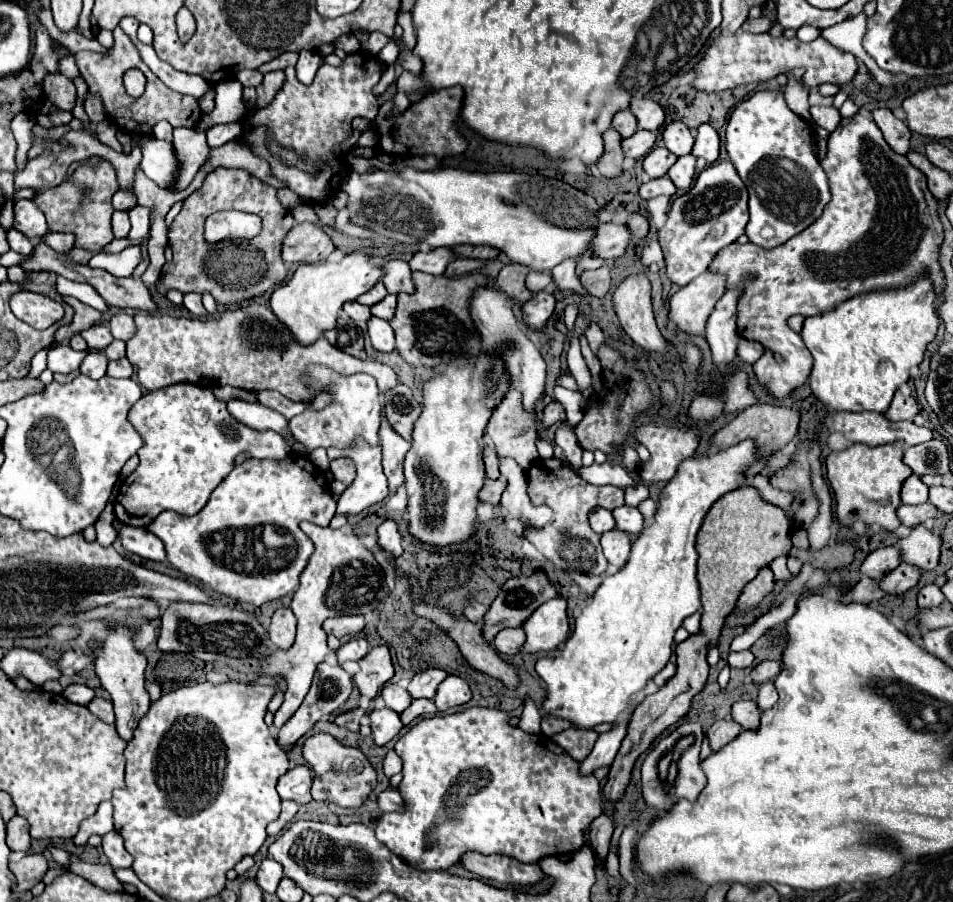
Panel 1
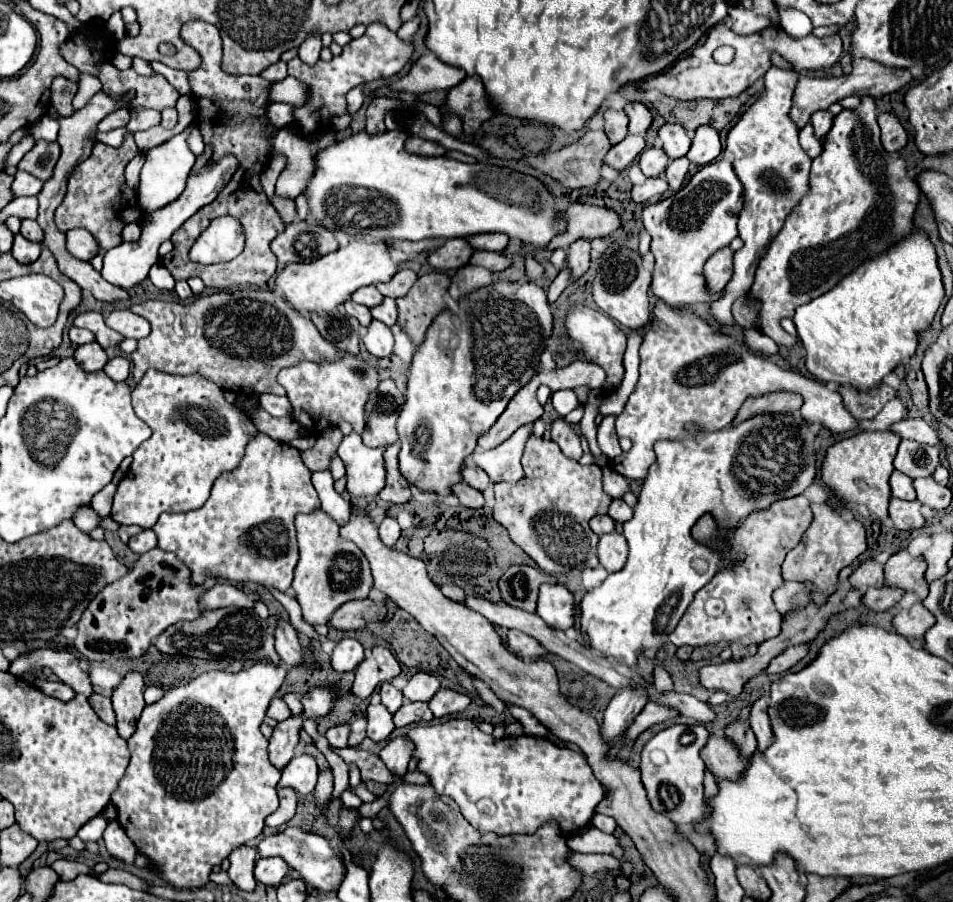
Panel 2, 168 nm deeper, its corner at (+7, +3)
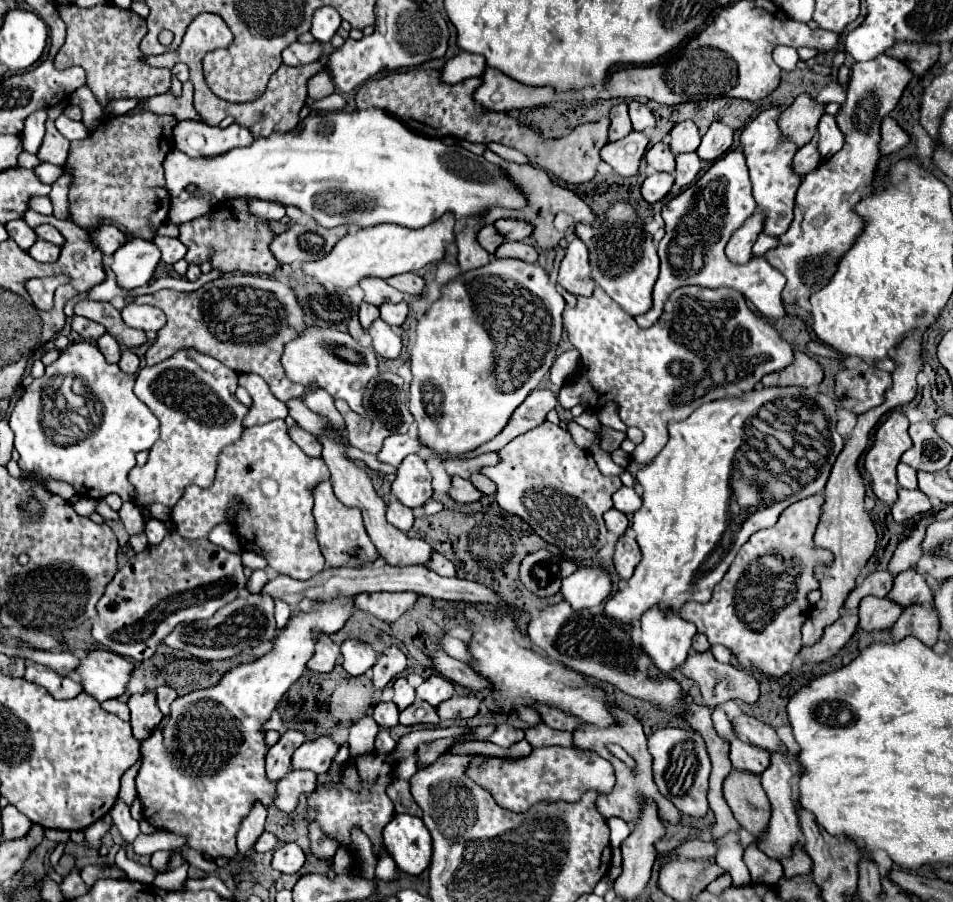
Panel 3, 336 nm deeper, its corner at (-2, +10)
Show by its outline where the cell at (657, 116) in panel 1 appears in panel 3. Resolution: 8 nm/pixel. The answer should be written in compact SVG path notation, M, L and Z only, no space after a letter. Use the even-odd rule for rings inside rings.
M633 100L629 104L629 116L631 116L631 122L633 122L633 130L645 132L645 130L655 128L655 122L657 122L655 120L655 114L643 102Z

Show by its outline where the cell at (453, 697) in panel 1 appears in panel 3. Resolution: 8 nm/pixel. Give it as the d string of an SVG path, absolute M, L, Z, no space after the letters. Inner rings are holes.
M475 694L469 696L451 696L449 700L441 702L437 706L437 714L441 720L451 720L451 718L471 718L479 712L481 698Z

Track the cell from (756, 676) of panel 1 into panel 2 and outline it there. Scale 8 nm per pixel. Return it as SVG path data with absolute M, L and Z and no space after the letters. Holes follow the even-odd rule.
M794 645L788 647L782 655L774 657L766 669L766 673L784 673L788 669L792 669L798 661L802 661L808 655L808 645Z

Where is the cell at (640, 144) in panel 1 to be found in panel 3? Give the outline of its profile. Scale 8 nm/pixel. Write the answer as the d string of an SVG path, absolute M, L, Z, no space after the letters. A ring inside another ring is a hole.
M631 132L623 140L609 142L601 150L601 158L613 166L621 176L633 176L639 168L639 160L645 154L649 138L643 132Z

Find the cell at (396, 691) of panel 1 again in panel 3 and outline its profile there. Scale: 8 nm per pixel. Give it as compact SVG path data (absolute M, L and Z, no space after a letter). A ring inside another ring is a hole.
M397 678L393 684L393 690L395 690L393 702L399 706L399 710L405 710L407 706L411 706L415 702L415 690L407 684L405 678Z

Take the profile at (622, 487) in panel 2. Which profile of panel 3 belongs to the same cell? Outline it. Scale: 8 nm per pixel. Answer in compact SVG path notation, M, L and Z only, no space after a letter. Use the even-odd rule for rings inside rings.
M595 446L595 448L591 450L591 456L595 458L599 470L601 470L605 476L621 476L621 474L625 472L625 468L619 466L619 464L615 464L615 462L605 454L605 452L601 452L599 446Z

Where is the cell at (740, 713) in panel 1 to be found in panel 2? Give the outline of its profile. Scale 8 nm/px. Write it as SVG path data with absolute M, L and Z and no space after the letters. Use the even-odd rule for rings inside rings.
M734 721L732 725L728 725L726 737L728 737L728 741L732 741L732 745L736 745L740 749L740 755L746 761L756 751L756 737L754 737L748 721Z

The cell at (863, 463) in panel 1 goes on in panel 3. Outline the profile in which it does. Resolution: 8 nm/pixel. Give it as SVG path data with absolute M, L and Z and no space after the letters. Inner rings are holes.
M891 412L887 420L877 428L873 446L865 452L865 470L871 476L873 492L885 504L893 504L897 500L897 476L895 466L905 450L911 446L911 438L907 434L909 420L903 412Z

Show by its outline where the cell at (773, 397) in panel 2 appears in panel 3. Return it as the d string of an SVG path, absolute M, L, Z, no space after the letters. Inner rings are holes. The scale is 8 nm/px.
M795 352L795 362L793 366L779 370L777 374L769 374L761 380L763 388L771 386L801 386L801 388L811 388L817 386L823 380L823 370L821 366L807 354Z

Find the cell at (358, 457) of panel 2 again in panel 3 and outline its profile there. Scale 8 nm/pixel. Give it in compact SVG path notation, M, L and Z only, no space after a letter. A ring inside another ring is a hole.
M393 434L385 440L383 450L377 454L377 460L381 464L389 464L397 468L407 454L417 454L421 448L423 448L421 442L411 434Z

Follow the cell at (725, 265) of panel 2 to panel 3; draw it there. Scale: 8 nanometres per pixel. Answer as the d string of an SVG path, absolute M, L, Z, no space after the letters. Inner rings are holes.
M755 212L727 242L725 254L729 262L747 264L751 260L751 248L761 230L763 230L763 218L761 218L761 212Z

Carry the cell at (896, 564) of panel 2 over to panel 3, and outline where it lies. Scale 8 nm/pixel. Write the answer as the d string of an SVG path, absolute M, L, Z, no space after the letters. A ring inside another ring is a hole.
M913 566L895 576L889 598L893 598L895 602L901 602L901 606L929 604L929 602L933 602L933 592L931 592L927 580L923 578L923 574L919 574L917 568Z

